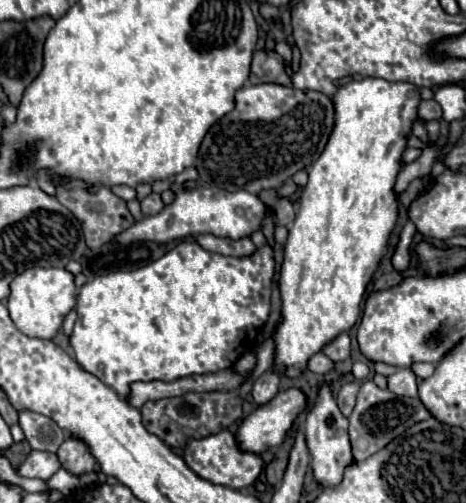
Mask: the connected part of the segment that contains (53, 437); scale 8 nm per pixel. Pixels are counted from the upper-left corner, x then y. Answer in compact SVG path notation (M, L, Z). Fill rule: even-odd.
M21 412L19 426L25 432L25 438L33 450L57 452L65 440L65 432L47 416L37 412Z

